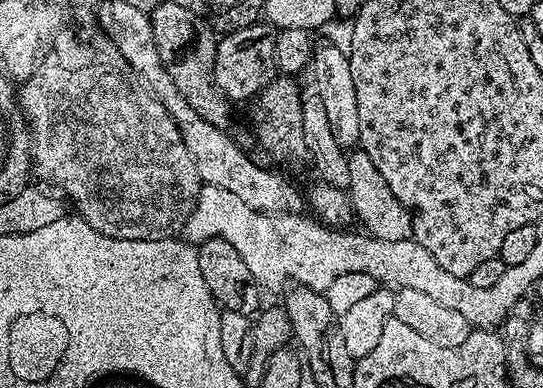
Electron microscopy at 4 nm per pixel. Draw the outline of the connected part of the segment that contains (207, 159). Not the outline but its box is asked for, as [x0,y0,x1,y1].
[177,115,302,213]

